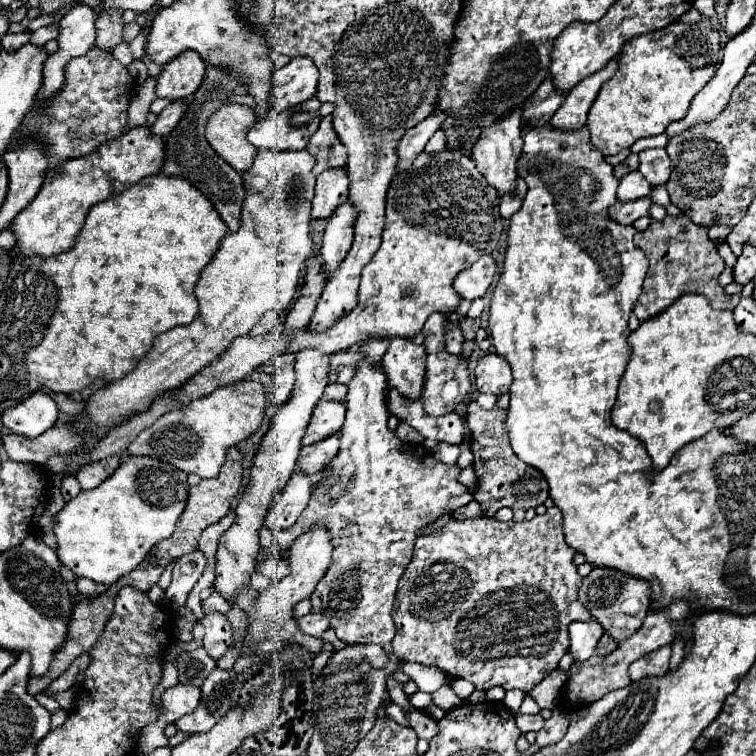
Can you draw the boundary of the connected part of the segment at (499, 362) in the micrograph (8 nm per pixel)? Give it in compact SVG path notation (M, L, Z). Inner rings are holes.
M485 354L475 368L475 382L479 392L491 392L491 394L505 394L511 386L511 368L507 360L503 360L497 354Z

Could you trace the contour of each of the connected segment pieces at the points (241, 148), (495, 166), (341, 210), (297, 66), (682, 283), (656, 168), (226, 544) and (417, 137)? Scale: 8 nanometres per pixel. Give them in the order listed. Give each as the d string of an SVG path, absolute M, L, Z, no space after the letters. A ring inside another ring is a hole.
M227 104L209 118L205 128L205 138L211 148L239 174L251 168L257 154L257 148L247 140L253 122L255 112L249 106Z
M517 108L515 112L511 112L511 116L507 116L507 120L499 120L495 128L487 128L487 132L483 132L483 136L479 138L479 144L475 144L473 148L473 160L477 170L487 178L487 182L497 190L499 196L515 194L515 164L521 156L521 144L521 108Z
M345 200L329 218L323 234L323 246L321 246L321 258L325 260L325 266L323 266L325 278L333 276L335 268L339 268L341 260L349 252L353 244L357 214L359 212L355 210L355 204L351 200Z
M293 58L287 66L273 72L273 86L271 86L271 104L287 110L295 104L301 104L315 96L319 72L313 60Z
M681 214L681 216L665 216L661 222L651 220L645 232L635 234L637 248L641 248L645 256L649 258L649 272L645 278L645 288L633 308L633 314L641 322L649 320L659 310L665 310L679 296L689 294L689 292L707 296L711 300L711 306L719 310L725 310L725 308L733 310L739 304L741 296L725 294L725 290L717 282L725 264L723 260L719 260L717 244L707 236L707 230L709 230L707 226L697 226L685 214Z
M647 148L647 150L639 152L639 158L641 158L639 172L647 178L647 182L651 186L667 184L672 165L665 148Z
M305 348L297 354L295 362L297 380L293 386L293 392L289 400L279 408L279 414L271 426L271 430L263 436L261 448L255 456L255 464L251 468L251 484L249 490L245 490L243 498L239 500L235 512L235 524L219 538L217 546L217 564L215 564L215 584L213 588L231 604L237 600L237 590L249 588L249 578L255 572L255 558L259 552L259 528L263 526L263 518L267 514L267 508L271 504L271 496L275 492L281 492L283 484L291 478L291 472L295 472L297 458L301 452L301 438L305 436L309 418L313 414L315 404L325 392L325 386L329 384L329 354L323 354L319 350Z
M431 114L427 116L427 120L419 122L403 136L403 140L397 146L397 156L399 156L397 172L403 172L403 168L409 170L413 166L413 160L423 152L425 144L439 130L441 122L443 122L443 114Z

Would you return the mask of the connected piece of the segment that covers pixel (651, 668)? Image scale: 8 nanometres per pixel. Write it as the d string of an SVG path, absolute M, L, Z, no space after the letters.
M663 646L651 656L643 656L643 660L637 660L631 664L629 674L633 682L639 682L643 678L659 678L669 672L669 658L671 658L671 646Z

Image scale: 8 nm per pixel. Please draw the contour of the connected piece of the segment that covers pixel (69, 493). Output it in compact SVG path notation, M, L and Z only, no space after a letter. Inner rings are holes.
M67 476L67 478L63 480L63 486L61 486L61 494L63 494L65 502L73 500L79 492L81 492L81 488L79 488L79 484L77 484L75 476Z

